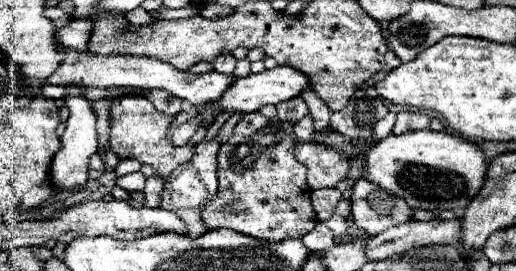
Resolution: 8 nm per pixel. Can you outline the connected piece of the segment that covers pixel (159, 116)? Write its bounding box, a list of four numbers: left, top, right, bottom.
[110,96,194,180]

